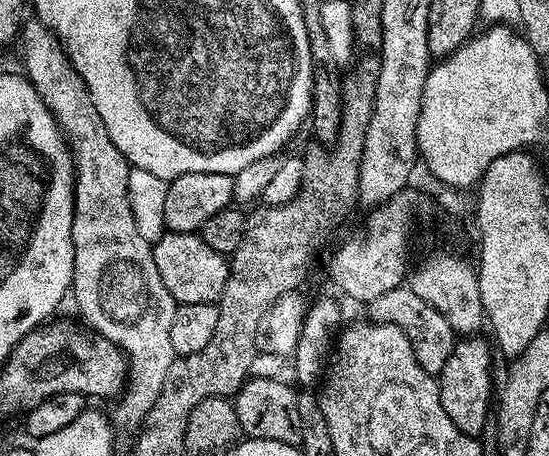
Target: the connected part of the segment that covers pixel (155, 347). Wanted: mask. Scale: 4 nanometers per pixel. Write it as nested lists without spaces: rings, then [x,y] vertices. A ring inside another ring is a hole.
[[[27,20],[20,33],[22,41],[22,57],[26,60],[25,76],[36,87],[68,140],[72,152],[72,165],[76,170],[74,180],[74,222],[72,223],[72,241],[74,243],[74,284],[72,301],[78,304],[82,317],[91,325],[97,336],[108,339],[122,348],[126,355],[128,376],[126,387],[117,398],[112,424],[115,430],[137,430],[145,419],[146,413],[156,403],[160,395],[160,387],[164,387],[164,379],[168,379],[168,367],[172,367],[176,354],[172,351],[172,315],[176,303],[164,287],[164,279],[160,279],[160,271],[156,271],[154,246],[148,238],[140,235],[140,227],[136,227],[136,219],[132,215],[130,196],[128,195],[128,179],[132,166],[126,162],[124,155],[116,151],[112,139],[108,139],[108,131],[96,111],[81,81],[70,66],[70,58],[66,56],[57,36],[51,33],[41,21]]]

